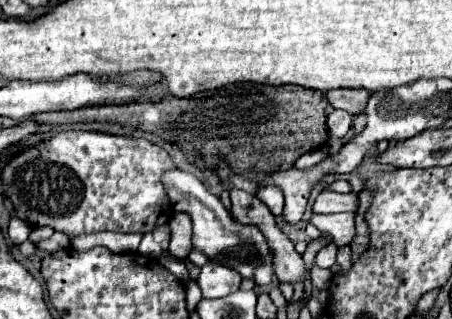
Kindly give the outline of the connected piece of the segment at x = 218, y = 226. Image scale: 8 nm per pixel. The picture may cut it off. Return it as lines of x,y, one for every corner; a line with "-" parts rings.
178,168
162,174
162,186
166,188
166,196
170,196
170,202
176,212
184,212
192,218
194,226
194,250
202,250
208,254
208,258
216,264
224,264
228,268
234,268
242,274
242,278
252,278
260,288
270,286
274,266
272,256
268,250
268,244
262,236
262,232
256,226
244,226
240,222
234,222
228,214
228,210
222,206
218,196
214,196
194,174
182,172

